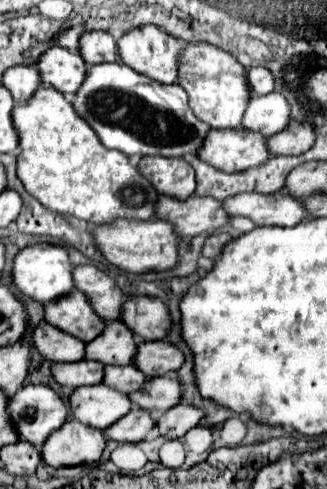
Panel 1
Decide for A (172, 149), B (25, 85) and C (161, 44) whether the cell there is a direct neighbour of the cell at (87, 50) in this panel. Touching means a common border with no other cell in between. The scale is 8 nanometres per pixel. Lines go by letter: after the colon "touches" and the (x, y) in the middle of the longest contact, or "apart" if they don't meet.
A: touches (103, 62)
B: apart
C: touches (116, 51)

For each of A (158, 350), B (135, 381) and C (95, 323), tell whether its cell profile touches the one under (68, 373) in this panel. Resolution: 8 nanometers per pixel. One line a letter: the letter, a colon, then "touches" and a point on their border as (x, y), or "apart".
A: apart
B: touches (103, 373)
C: apart

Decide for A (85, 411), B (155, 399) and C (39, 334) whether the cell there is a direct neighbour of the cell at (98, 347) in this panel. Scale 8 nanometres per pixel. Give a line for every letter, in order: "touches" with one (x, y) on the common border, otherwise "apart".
A: apart
B: apart
C: touches (84, 350)

